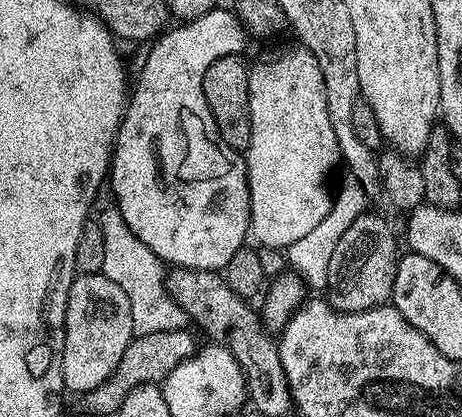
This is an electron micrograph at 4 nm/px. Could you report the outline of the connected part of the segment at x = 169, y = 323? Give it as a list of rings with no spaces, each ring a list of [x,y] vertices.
[[[109,207],[98,218],[98,224],[102,231],[102,239],[106,239],[106,260],[102,263],[102,271],[110,281],[118,283],[126,299],[130,299],[133,334],[150,335],[154,331],[185,328],[189,319],[177,301],[168,294],[165,266],[159,257],[152,254],[150,247],[146,247],[146,243],[142,243],[134,235],[134,231],[130,231],[130,227],[126,227],[126,219],[122,219],[120,210]]]

